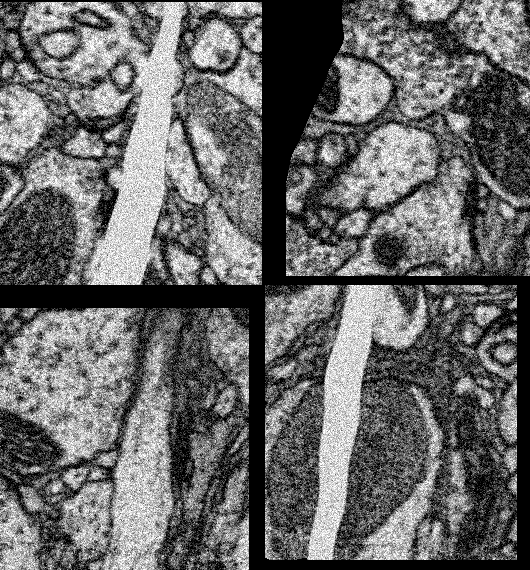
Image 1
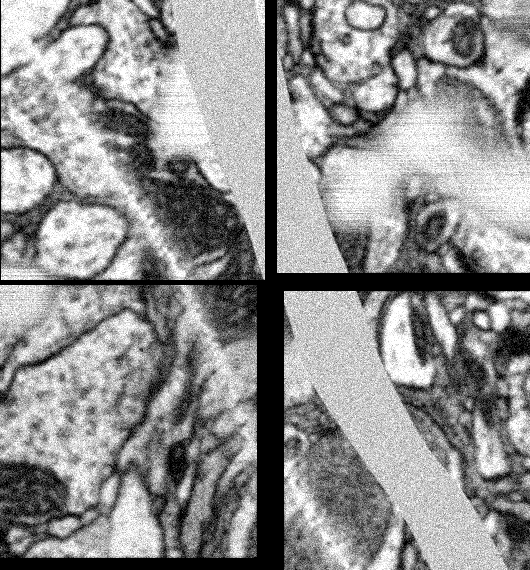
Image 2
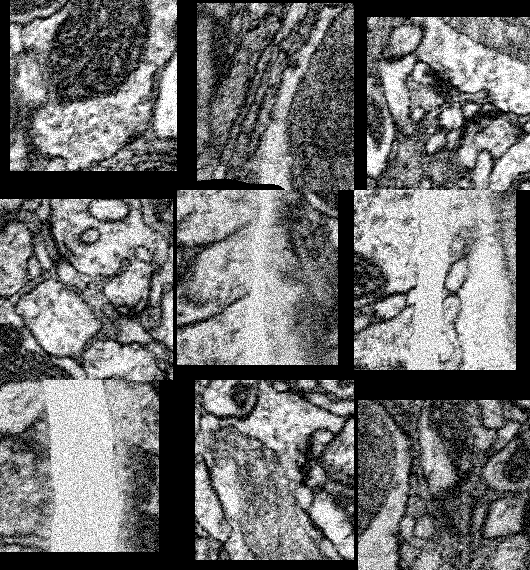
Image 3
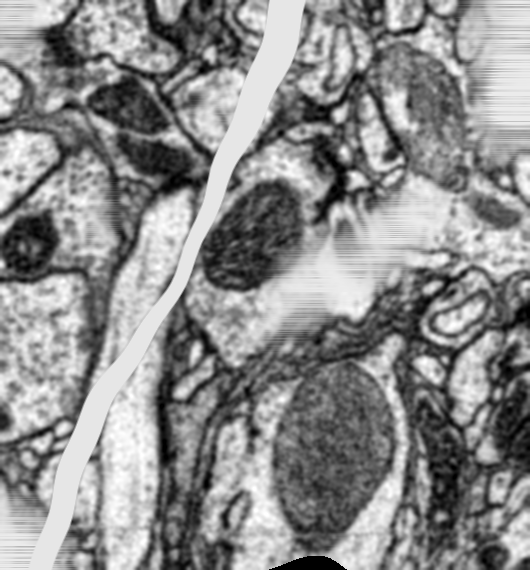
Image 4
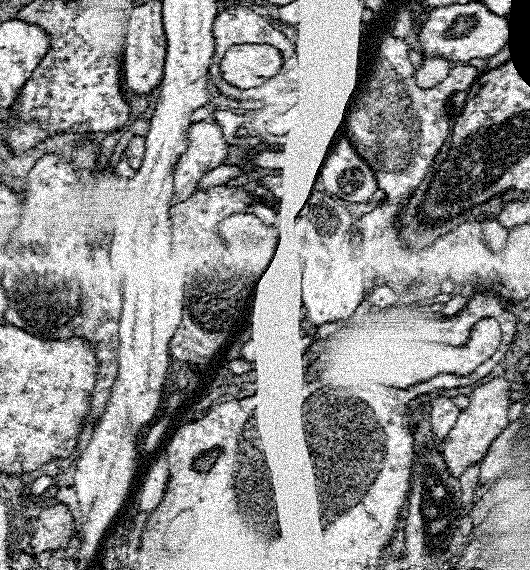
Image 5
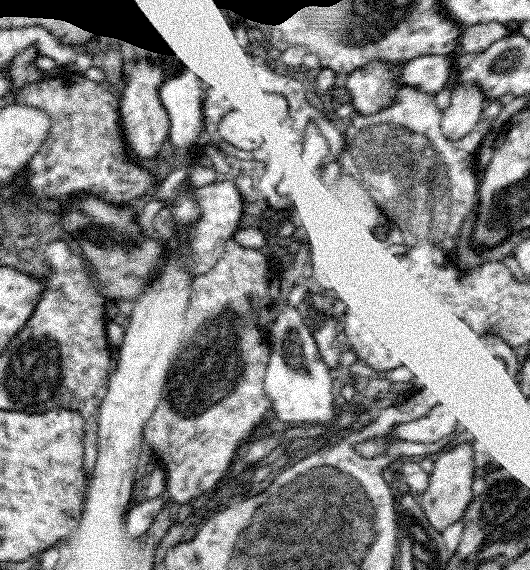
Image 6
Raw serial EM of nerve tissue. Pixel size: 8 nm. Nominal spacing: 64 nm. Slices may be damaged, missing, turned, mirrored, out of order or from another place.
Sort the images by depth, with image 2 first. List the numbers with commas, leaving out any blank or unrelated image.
2, 3, 1, 4, 6, 5

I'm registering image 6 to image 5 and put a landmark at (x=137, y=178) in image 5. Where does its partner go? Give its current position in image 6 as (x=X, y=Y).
(x=160, y=248)

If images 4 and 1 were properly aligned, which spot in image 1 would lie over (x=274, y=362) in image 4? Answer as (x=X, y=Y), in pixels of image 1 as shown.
(x=288, y=366)

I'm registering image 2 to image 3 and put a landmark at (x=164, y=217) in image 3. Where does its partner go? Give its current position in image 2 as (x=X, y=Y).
(x=416, y=25)

